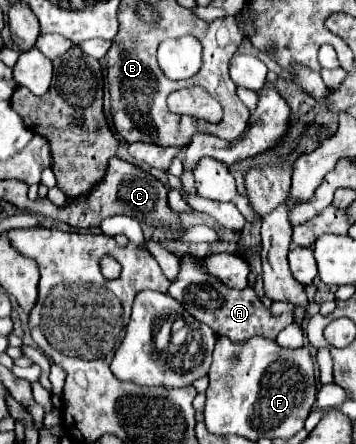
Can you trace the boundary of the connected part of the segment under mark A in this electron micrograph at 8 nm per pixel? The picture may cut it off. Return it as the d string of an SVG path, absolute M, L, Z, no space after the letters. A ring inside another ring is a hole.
M182 255L180 259L180 273L176 275L174 283L170 283L168 295L174 297L182 307L200 323L206 323L216 335L226 335L230 341L246 341L254 335L266 335L268 339L274 339L286 325L292 323L292 313L272 315L268 307L260 301L256 291L252 287L246 287L242 291L232 289L224 285L218 277L210 275L202 267L202 259L196 255Z

